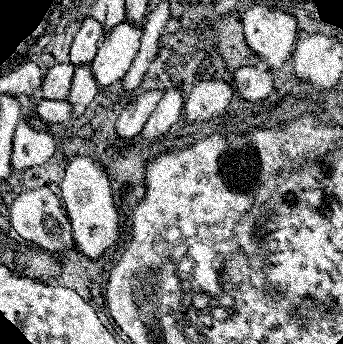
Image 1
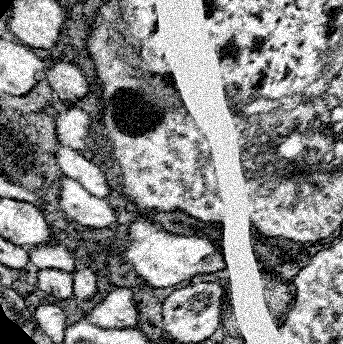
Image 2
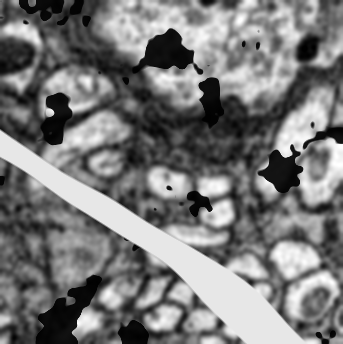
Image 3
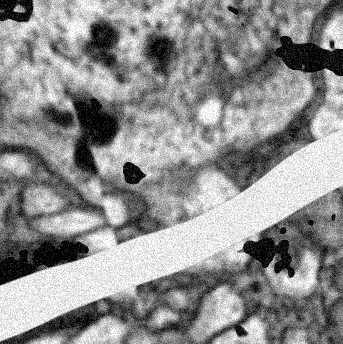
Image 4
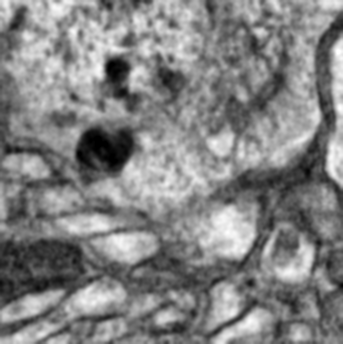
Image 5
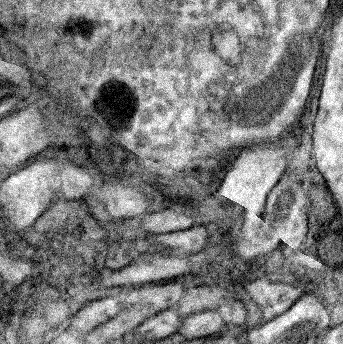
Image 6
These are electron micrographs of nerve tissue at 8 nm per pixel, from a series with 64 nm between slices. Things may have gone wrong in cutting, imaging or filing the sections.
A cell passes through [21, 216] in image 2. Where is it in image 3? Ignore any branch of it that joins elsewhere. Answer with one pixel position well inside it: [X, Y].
[182, 291]

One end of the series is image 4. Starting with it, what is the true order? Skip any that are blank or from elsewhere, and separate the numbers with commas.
4, 5, 2, 1, 6, 3

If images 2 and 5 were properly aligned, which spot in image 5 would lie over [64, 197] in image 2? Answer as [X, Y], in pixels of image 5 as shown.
[122, 249]

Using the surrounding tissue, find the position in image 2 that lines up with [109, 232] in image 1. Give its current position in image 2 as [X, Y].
[218, 240]

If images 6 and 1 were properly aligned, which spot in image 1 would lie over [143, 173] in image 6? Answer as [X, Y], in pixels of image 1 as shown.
[205, 145]

